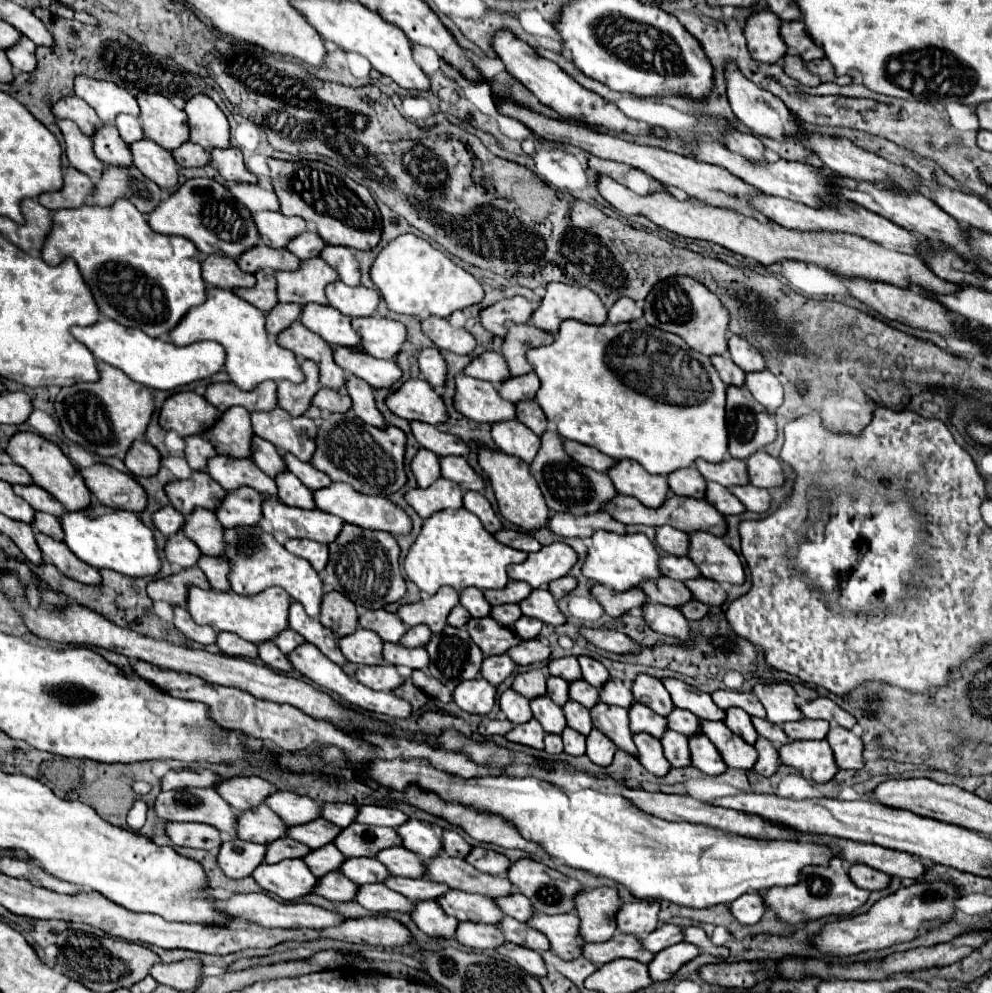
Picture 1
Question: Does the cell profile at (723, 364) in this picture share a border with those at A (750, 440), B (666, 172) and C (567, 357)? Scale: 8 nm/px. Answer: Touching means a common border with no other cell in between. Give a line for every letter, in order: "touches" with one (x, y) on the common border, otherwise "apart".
A: touches (736, 387)
B: apart
C: touches (717, 372)

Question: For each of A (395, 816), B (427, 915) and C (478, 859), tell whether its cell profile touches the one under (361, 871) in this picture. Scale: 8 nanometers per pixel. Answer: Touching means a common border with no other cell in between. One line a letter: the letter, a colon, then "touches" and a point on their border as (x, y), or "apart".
A: apart
B: apart
C: apart

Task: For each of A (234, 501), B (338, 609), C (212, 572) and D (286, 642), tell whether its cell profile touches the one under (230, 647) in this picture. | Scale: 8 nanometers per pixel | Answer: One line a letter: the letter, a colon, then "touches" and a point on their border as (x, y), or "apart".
A: apart
B: apart
C: apart
D: apart

